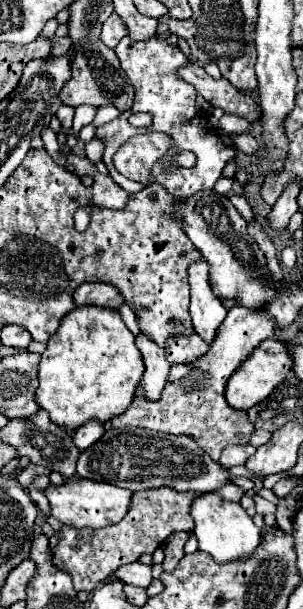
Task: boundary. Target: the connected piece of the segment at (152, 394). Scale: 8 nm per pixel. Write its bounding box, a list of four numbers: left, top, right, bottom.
[136,333,170,399]

